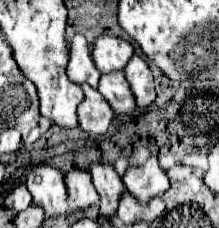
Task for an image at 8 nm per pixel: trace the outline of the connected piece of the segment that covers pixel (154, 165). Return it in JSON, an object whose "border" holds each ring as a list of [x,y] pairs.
{"border":[[[151,155],[143,165],[131,165],[123,175],[123,183],[127,191],[141,203],[147,203],[155,195],[161,197],[169,189],[169,177],[159,167],[155,155]]]}

